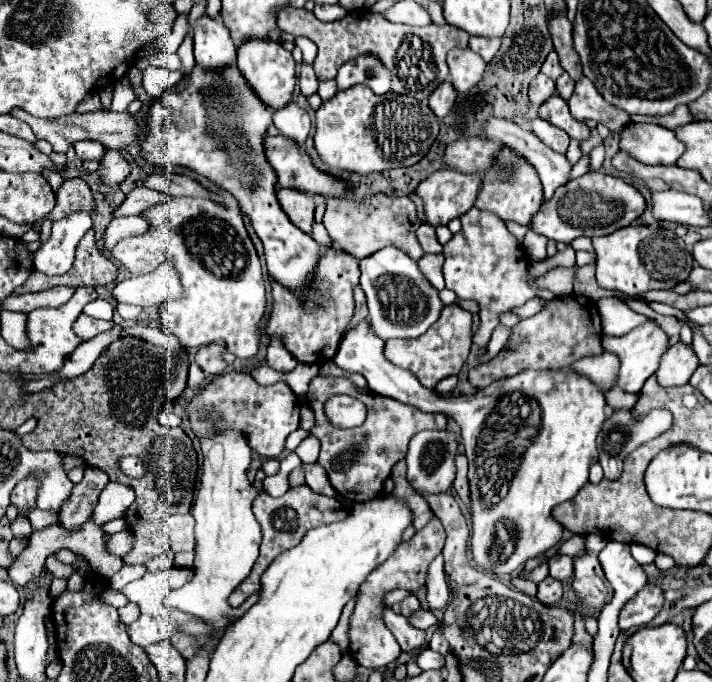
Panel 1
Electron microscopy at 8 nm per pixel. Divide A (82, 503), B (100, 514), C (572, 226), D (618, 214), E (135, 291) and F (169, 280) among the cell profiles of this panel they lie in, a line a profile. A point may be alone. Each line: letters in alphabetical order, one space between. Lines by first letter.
A
B
C D
E F

